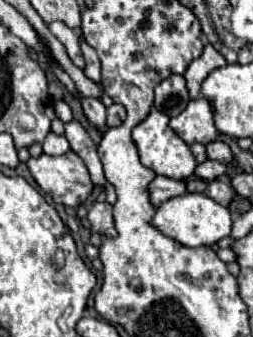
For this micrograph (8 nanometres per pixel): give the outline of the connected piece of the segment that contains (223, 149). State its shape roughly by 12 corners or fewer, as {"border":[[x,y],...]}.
{"border":[[223,141],[207,145],[209,159],[225,163],[233,161],[229,145]]}

